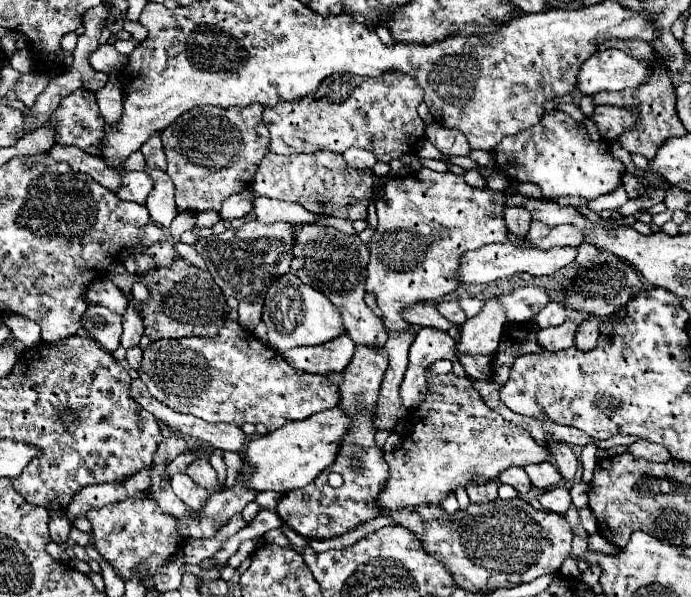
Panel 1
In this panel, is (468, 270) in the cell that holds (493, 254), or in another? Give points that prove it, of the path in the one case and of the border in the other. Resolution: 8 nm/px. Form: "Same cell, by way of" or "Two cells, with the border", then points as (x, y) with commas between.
Same cell, by way of (477, 257)

